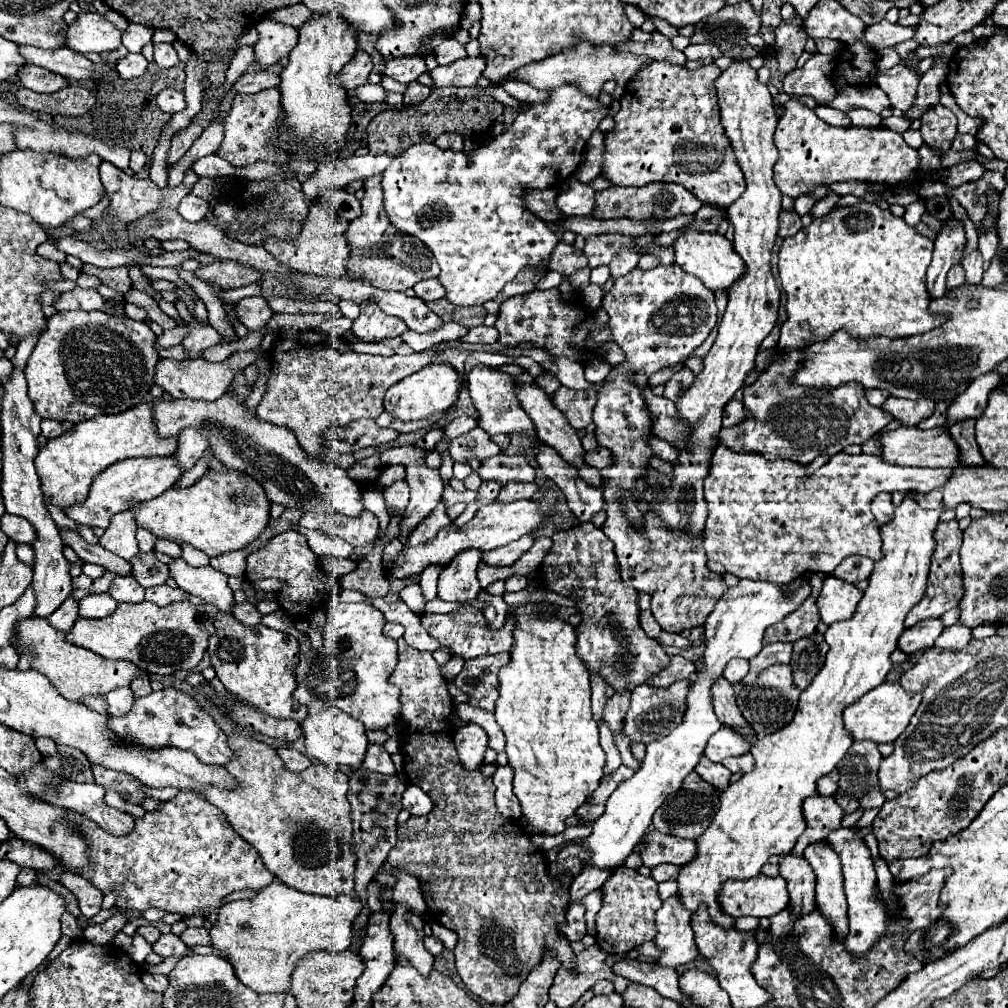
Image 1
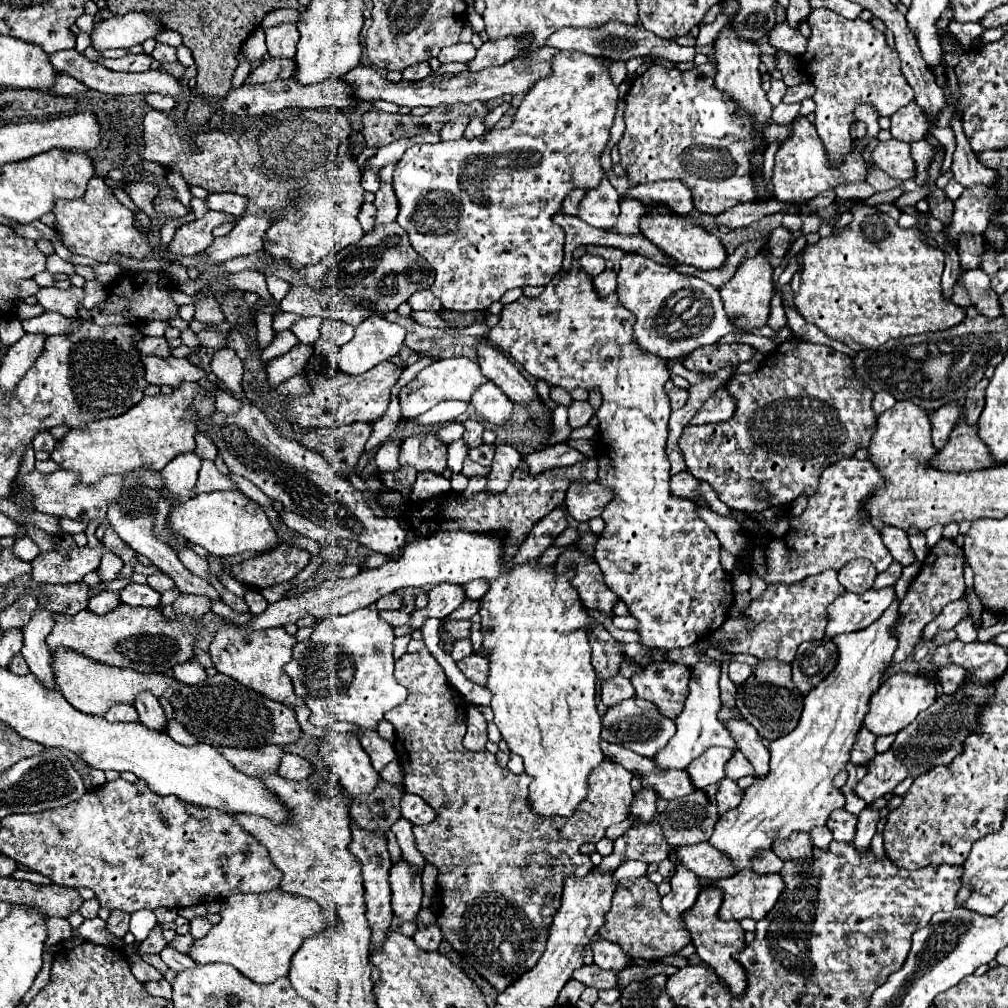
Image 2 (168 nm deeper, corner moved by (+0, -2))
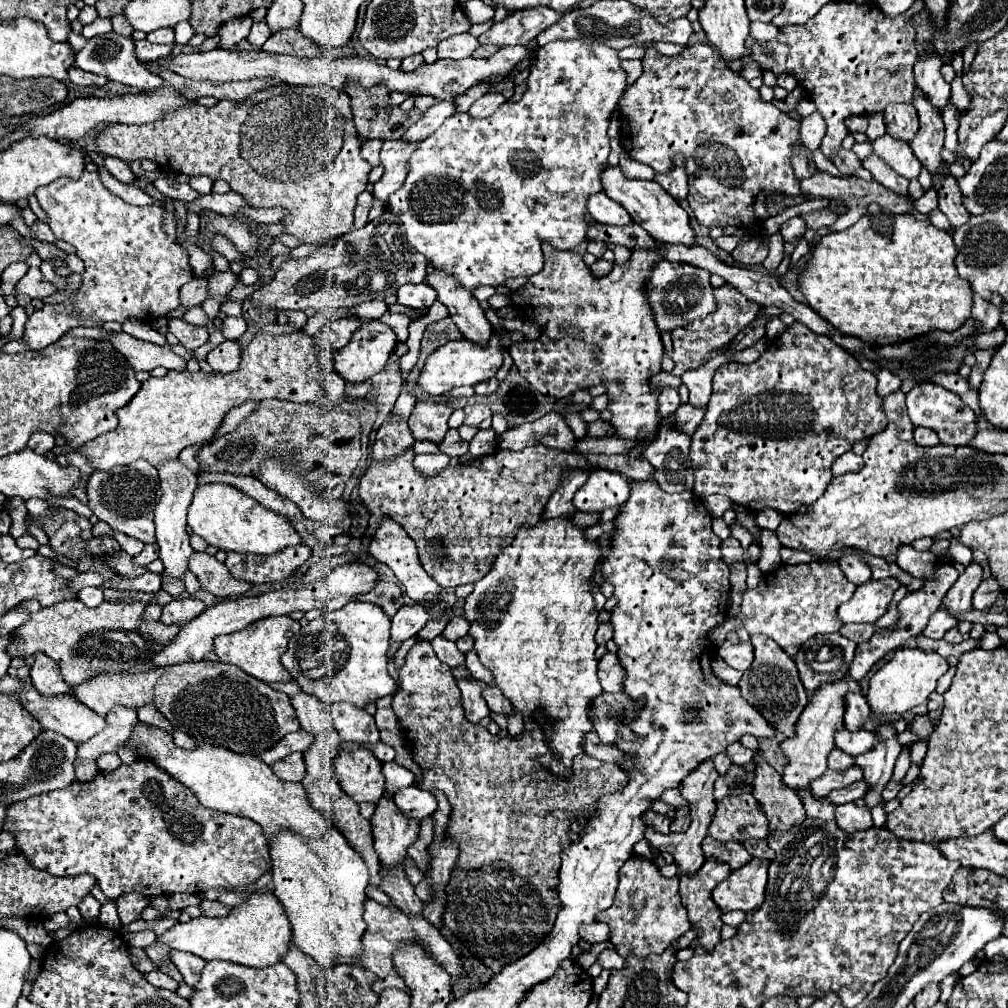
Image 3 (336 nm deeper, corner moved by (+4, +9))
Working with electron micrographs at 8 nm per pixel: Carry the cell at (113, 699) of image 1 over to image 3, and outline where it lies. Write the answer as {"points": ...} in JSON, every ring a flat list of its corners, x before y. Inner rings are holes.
{"points":[[116,706,106,716,106,728,92,740,78,744,74,766,84,760,98,760,98,756,102,756,102,754,118,752,120,748,124,748,124,744,128,742,128,736,132,734,132,728,136,724,138,724,138,718,132,708]]}

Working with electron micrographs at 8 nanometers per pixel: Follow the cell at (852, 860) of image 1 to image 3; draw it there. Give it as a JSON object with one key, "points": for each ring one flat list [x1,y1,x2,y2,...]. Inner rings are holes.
{"points":[[892,722,878,724,874,732,878,738,876,748,872,748,872,752,864,752,864,756,856,756,856,766,862,768,864,780,870,786,864,798,868,808,874,808,882,800,882,790,892,778,894,762,902,750,902,746,898,744,898,732]]}

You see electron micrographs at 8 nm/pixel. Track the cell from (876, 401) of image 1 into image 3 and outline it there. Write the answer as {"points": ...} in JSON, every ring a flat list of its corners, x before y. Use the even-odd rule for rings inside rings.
{"points":[[880,370,876,374,876,378,878,378,878,396,880,398,884,398,900,388,900,378,888,370]]}

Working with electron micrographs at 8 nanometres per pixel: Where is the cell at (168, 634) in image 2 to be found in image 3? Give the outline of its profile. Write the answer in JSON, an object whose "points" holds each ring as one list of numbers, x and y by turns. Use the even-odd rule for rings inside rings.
{"points":[[24,600,20,606,28,612,30,618,24,622,24,626,16,628,6,652,12,658,24,658,26,654,36,654,36,652,46,654,48,658,52,658,58,664,64,682,70,686,78,686,78,684,94,678,96,674,128,672,136,666,150,664,152,656,156,652,160,652,180,630,180,626,176,626,176,624,172,624,172,626,164,626,162,622,146,624,140,618,144,612,144,602,118,602,118,604,102,602,96,608,86,608,84,604,80,604,80,600,66,600,66,602,44,608,36,600]]}

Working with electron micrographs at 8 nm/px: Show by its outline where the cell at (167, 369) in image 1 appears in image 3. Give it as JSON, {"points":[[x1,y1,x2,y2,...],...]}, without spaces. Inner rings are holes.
{"points":[[108,332,106,338,112,346,128,360,134,370,152,370,164,366,166,370,186,370,186,360,174,354,168,346,158,346,152,342,138,340,126,332]]}

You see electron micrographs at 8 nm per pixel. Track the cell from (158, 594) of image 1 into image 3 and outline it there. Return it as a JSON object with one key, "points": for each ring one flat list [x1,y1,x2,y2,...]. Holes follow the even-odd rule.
{"points":[[182,598,182,600,172,600,162,608,162,622,164,624,178,624,184,626,196,616,200,616,206,610,206,604,196,600,196,598]]}

